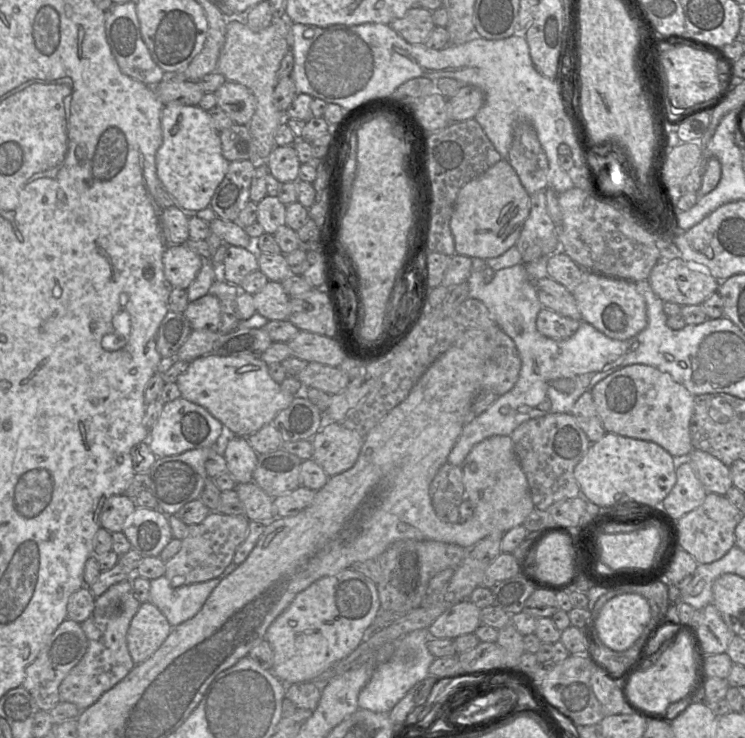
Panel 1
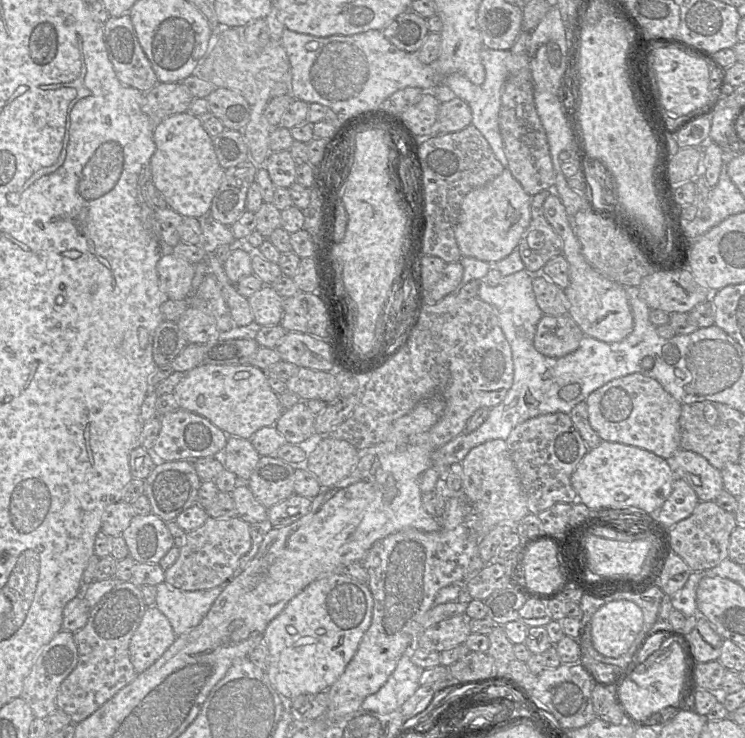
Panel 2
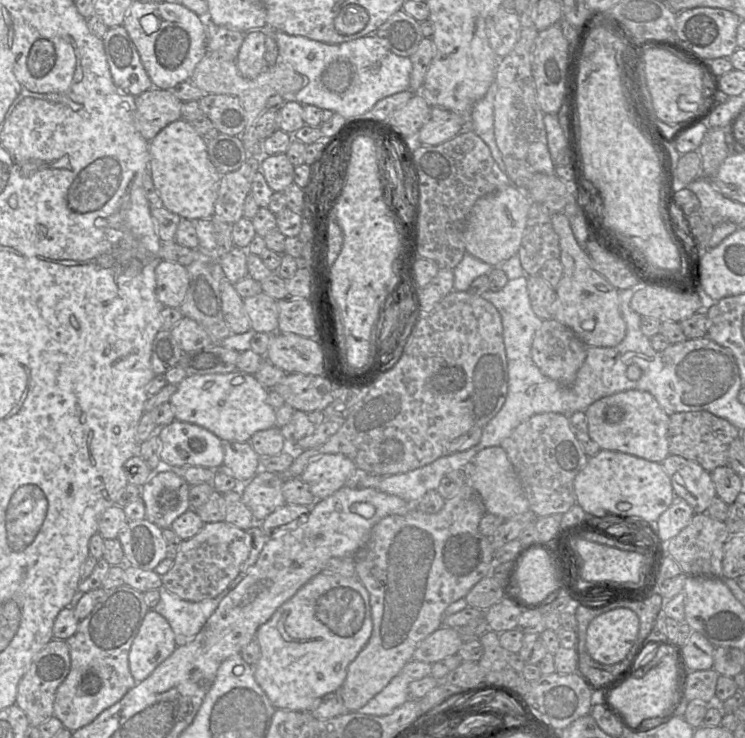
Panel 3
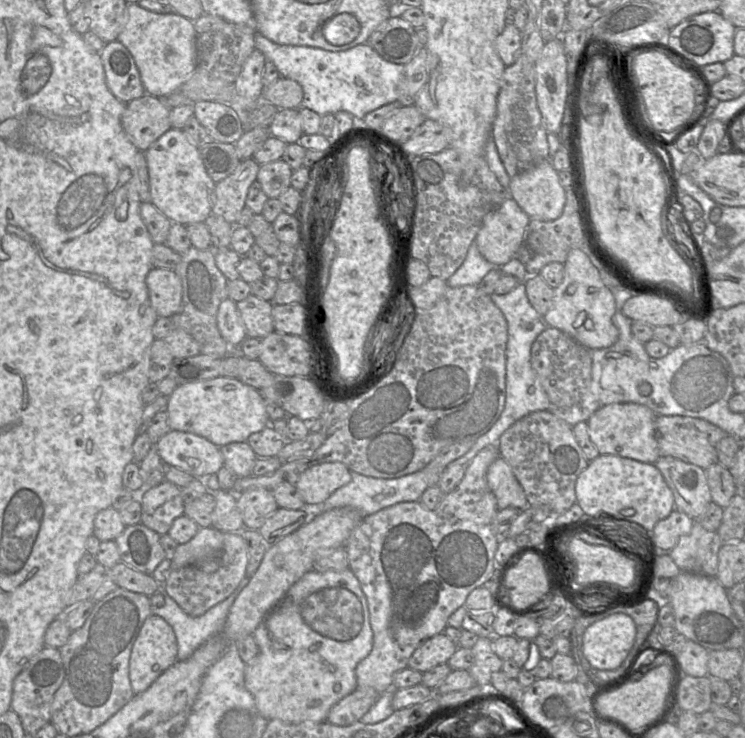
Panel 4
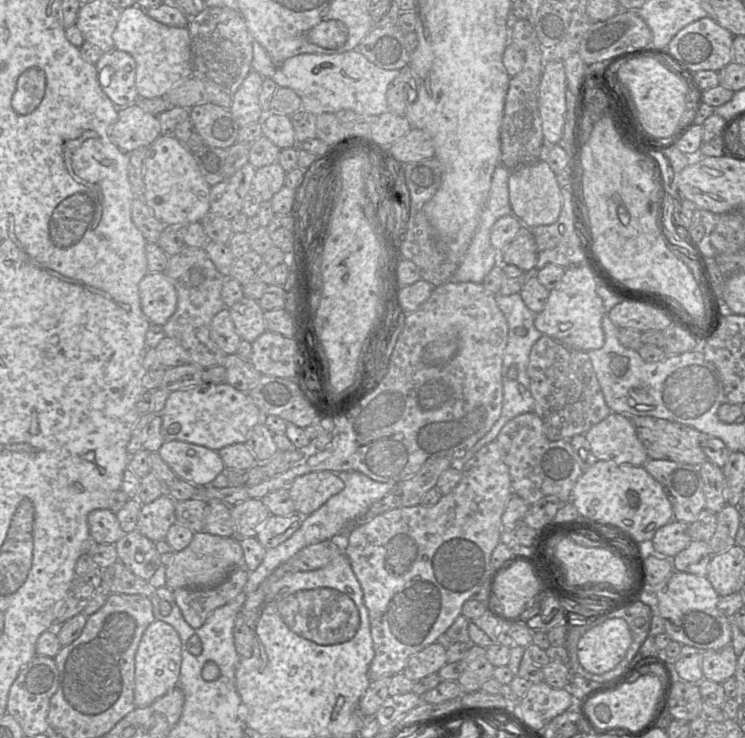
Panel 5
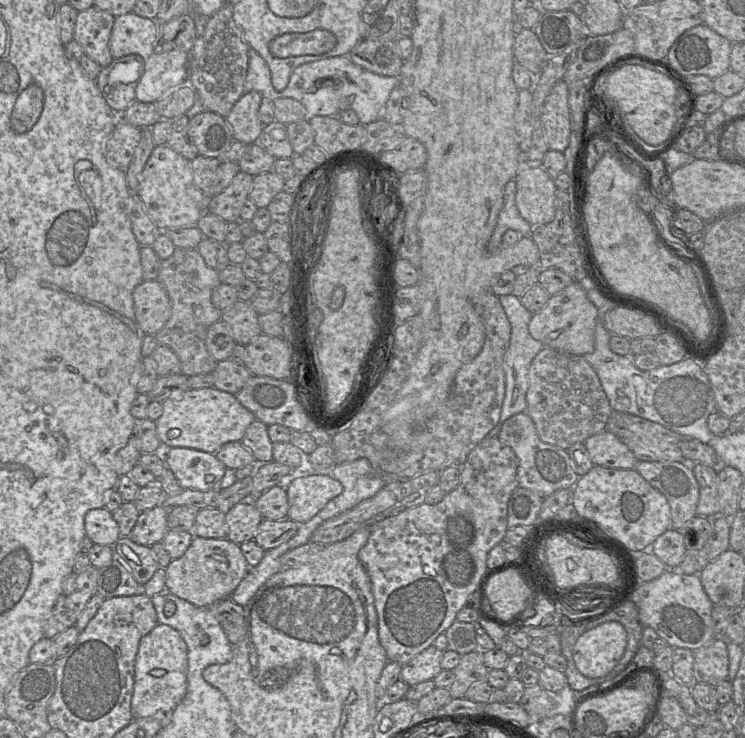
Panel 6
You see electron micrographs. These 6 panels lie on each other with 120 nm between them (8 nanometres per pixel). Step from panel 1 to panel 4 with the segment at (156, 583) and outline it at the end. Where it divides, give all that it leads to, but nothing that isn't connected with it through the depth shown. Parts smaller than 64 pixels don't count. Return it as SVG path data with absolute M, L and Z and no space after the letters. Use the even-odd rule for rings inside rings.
M244 577L230 596L199 617L187 615L167 593L162 593L164 606L151 609L154 615L163 618L172 627L177 641L178 661L188 659L198 647L222 632L233 602L249 579Z

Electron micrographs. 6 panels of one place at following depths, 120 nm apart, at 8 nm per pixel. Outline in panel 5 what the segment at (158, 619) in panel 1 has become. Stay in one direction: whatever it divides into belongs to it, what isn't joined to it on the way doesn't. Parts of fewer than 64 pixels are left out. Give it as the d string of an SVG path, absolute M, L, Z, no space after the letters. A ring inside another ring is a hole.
M154 620L145 630L135 654L134 704L137 708L151 705L173 688L178 687L181 666L181 641L176 630L166 622Z

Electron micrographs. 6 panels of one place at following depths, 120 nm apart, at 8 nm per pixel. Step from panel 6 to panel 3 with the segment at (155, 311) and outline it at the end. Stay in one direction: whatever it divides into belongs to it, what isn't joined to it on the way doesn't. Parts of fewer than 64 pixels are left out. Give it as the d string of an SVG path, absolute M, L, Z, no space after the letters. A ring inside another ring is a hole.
M161 260L155 268L156 296L164 307L178 308L188 289L188 272L185 266Z

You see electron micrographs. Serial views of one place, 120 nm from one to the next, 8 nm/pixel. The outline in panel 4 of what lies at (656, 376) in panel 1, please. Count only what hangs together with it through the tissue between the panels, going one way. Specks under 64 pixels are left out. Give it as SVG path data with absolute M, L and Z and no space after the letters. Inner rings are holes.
M614 403L601 406L588 419L588 434L600 454L630 458L655 464L660 453L655 437L656 415L649 407L636 403Z

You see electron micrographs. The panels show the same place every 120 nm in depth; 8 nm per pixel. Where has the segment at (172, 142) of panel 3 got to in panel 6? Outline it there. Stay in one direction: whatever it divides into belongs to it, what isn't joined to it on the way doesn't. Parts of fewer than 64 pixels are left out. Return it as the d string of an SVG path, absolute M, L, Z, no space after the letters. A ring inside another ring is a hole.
M166 143L155 146L144 165L138 195L144 210L161 231L197 224L207 211L209 198L195 184L190 162Z

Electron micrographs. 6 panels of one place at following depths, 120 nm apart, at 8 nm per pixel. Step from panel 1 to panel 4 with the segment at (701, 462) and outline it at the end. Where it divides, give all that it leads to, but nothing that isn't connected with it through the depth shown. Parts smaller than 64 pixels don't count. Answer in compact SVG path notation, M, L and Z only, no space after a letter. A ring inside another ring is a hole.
M660 456L655 466L674 495L675 509L699 518L712 501L705 470L671 456Z

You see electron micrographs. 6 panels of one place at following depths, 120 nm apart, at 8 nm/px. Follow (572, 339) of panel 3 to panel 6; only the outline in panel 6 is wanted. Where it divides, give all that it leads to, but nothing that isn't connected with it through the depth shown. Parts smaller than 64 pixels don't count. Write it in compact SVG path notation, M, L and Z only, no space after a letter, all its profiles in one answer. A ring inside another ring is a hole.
M544 347L533 359L528 379L526 413L533 420L543 442L568 450L574 444L584 443L589 437L605 430L612 408L598 375L583 356Z

